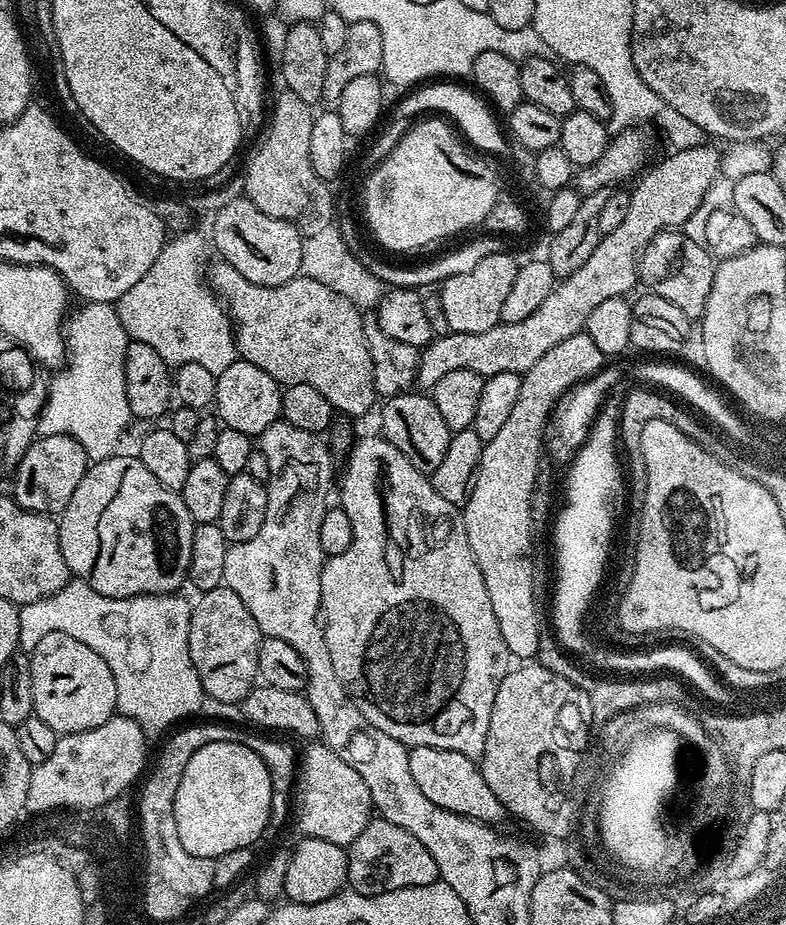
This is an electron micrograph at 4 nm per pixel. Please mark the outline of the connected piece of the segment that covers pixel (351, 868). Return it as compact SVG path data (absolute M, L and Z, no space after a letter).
M372 818L362 830L362 834L354 839L346 848L348 854L348 882L347 887L363 896L377 896L390 890L402 890L410 886L430 886L440 880L438 862L430 858L430 850L410 834L410 830L402 830L402 826L394 826L394 822L383 818Z

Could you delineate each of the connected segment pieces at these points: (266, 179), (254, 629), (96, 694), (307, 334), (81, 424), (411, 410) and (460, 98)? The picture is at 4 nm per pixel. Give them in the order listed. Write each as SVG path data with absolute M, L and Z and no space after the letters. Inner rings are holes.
M287 90L281 93L273 104L271 101L270 115L262 128L264 133L256 149L248 156L248 165L244 168L243 195L254 202L262 214L270 214L270 218L282 218L296 225L301 233L311 234L333 223L334 192L328 189L331 188L329 181L314 174L314 166L310 162L313 105Z
M226 586L205 592L199 599L192 604L190 614L190 662L198 670L200 685L209 701L239 705L258 684L260 627L246 602Z
M51 632L30 649L35 716L42 718L50 730L69 736L75 732L94 730L116 712L116 683L110 666L90 646L70 638L70 634Z
M217 259L215 263L210 268L210 284L228 310L236 333L236 351L243 359L254 362L254 366L262 366L262 370L266 370L266 374L270 374L270 378L277 380L281 386L314 386L314 390L319 390L337 413L364 416L371 410L378 397L374 390L372 359L361 309L342 298L342 294L330 290L330 286L322 286L322 282L303 274L290 282L282 282L282 286L258 286L242 278L242 274L238 274L238 270L225 260Z
M85 303L84 308L80 308L71 313L66 320L66 363L63 368L59 369L58 375L60 376L55 381L51 381L48 390L48 399L44 402L44 409L40 415L40 426L38 429L40 436L53 436L54 434L62 434L63 436L69 436L74 438L82 446L82 450L86 450L89 461L95 462L98 460L104 460L107 456L117 455L118 449L116 448L120 444L120 439L124 436L124 431L128 428L128 423L133 423L134 417L130 410L130 402L126 402L126 370L124 369L124 363L126 362L126 350L130 343L126 330L122 326L122 322L118 318L115 307L111 304L90 304Z
M409 390L397 396L387 397L383 404L379 431L384 439L390 441L398 450L402 450L402 454L410 458L410 462L419 472L431 474L438 470L442 457L446 455L446 446L450 446L453 432L446 426L438 406L434 406L431 395L420 390Z
M440 80L430 82L417 87L414 92L408 95L400 104L400 112L404 116L417 116L429 113L428 110L434 110L436 114L446 117L461 132L465 141L481 153L488 152L498 156L506 156L511 153L511 143L495 118L497 115L489 106L489 103L474 90L468 90L460 86L458 82L450 80ZM424 112L424 113L422 113ZM442 112L442 113L440 113Z

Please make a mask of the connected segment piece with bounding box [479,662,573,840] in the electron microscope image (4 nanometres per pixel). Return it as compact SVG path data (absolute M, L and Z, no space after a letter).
M524 662L516 667L508 671L506 678L502 678L502 686L498 686L498 694L494 694L486 750L479 761L480 773L509 817L517 816L534 831L552 840L560 840L572 832L573 801L567 796L556 804L557 809L549 802L536 779L536 762L541 749L548 744L548 728L552 728L556 704L568 696L568 681L537 662Z

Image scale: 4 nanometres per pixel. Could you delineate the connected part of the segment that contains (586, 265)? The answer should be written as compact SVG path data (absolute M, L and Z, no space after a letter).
M703 143L694 149L673 151L670 154L672 156L666 157L661 164L653 163L635 181L635 184L637 183L636 189L631 189L626 218L622 218L622 226L618 226L613 232L601 235L594 254L590 254L590 258L586 258L586 262L582 262L582 266L578 266L578 270L574 270L574 274L563 277L557 283L556 288L550 290L550 294L543 300L542 306L538 306L538 310L534 310L534 314L530 314L530 318L525 318L522 322L495 324L490 326L490 330L482 330L482 334L448 332L444 336L437 336L432 339L420 353L420 365L416 371L416 384L421 389L431 390L434 382L438 382L438 378L442 378L454 370L474 370L474 374L485 378L503 372L519 372L522 374L526 370L530 370L530 366L534 366L534 362L538 362L538 358L543 358L549 350L554 350L554 346L558 346L558 342L566 342L566 338L584 331L584 323L587 322L590 314L597 306L602 302L606 302L606 298L627 297L629 295L628 291L635 284L638 284L640 254L645 246L652 243L652 239L656 237L657 232L676 230L684 225L695 214L695 211L702 206L711 184L721 175L721 153L719 151L715 152L714 149L708 147L707 143Z

